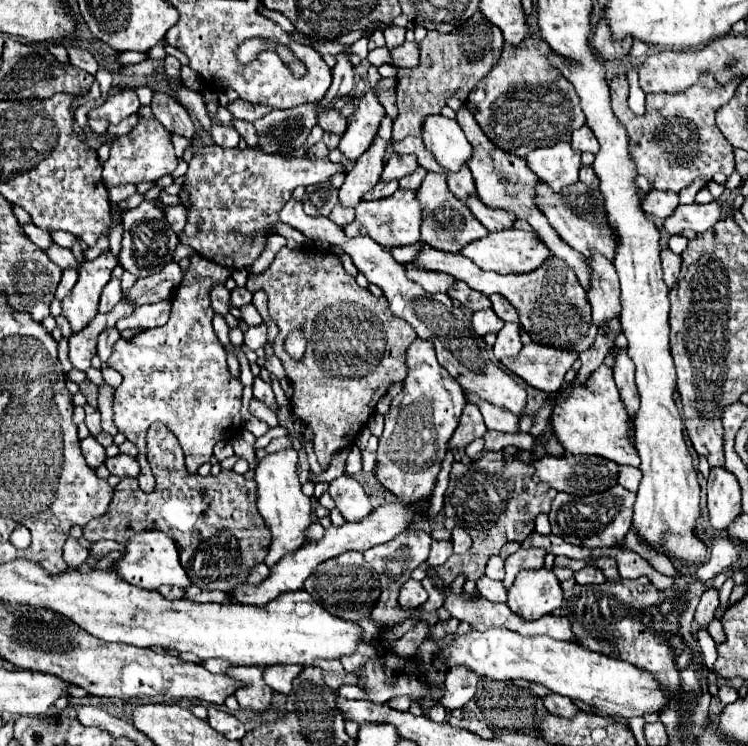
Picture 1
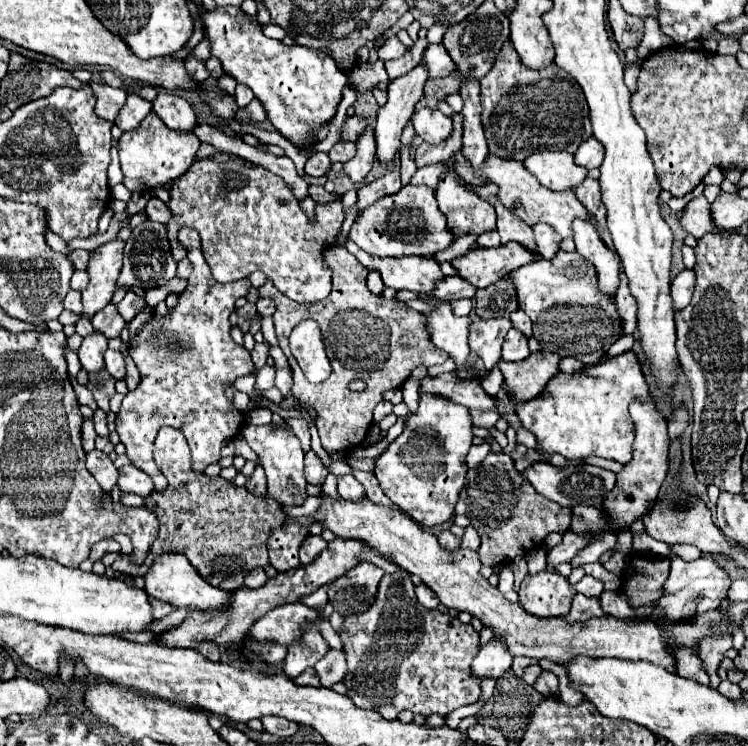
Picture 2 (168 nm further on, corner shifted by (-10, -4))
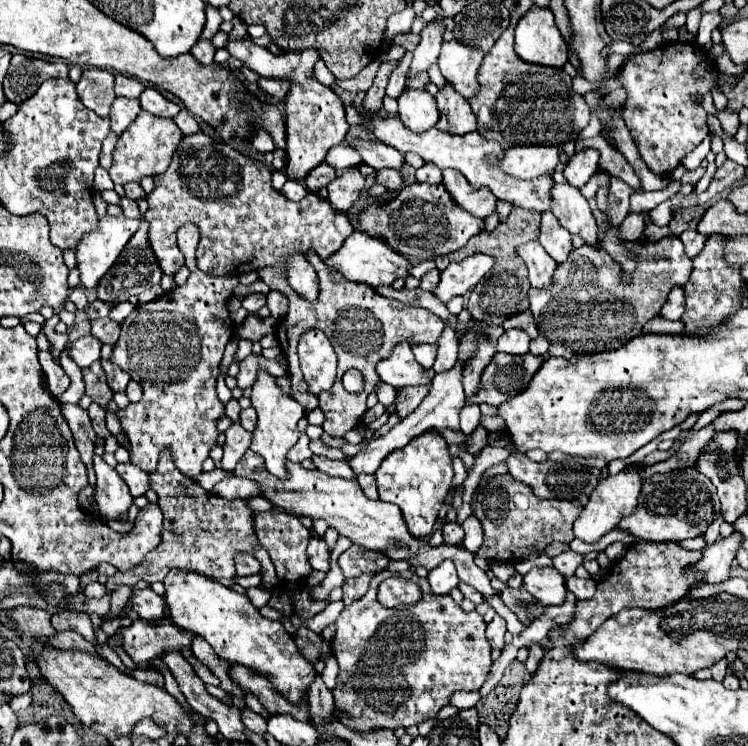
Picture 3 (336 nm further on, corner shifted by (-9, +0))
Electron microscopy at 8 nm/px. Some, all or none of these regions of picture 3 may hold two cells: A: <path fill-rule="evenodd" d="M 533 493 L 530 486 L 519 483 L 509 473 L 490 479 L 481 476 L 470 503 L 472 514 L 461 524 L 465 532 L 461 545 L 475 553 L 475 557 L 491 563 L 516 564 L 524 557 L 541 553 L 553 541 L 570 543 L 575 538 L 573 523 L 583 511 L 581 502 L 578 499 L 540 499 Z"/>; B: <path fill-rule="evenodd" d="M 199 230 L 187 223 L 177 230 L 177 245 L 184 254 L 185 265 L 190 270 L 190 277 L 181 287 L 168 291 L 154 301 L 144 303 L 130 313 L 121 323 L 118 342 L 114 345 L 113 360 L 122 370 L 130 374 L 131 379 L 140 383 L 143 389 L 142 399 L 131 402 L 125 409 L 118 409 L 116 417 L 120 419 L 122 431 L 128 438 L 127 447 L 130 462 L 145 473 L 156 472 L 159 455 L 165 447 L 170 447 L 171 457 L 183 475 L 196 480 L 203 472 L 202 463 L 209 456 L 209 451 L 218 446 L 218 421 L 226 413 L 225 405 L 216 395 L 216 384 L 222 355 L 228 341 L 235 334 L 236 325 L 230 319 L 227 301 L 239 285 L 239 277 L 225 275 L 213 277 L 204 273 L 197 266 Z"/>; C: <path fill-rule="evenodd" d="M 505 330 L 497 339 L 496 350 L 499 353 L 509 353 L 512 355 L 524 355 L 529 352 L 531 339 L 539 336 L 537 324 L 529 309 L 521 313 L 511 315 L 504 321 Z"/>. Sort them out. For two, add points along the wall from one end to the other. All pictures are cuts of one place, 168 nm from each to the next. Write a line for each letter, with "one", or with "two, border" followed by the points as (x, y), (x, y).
A: two, border (472, 514), (479, 521), (483, 533), (481, 545), (476, 553)
B: one
C: two, border (508, 329), (513, 327), (520, 328), (531, 338)

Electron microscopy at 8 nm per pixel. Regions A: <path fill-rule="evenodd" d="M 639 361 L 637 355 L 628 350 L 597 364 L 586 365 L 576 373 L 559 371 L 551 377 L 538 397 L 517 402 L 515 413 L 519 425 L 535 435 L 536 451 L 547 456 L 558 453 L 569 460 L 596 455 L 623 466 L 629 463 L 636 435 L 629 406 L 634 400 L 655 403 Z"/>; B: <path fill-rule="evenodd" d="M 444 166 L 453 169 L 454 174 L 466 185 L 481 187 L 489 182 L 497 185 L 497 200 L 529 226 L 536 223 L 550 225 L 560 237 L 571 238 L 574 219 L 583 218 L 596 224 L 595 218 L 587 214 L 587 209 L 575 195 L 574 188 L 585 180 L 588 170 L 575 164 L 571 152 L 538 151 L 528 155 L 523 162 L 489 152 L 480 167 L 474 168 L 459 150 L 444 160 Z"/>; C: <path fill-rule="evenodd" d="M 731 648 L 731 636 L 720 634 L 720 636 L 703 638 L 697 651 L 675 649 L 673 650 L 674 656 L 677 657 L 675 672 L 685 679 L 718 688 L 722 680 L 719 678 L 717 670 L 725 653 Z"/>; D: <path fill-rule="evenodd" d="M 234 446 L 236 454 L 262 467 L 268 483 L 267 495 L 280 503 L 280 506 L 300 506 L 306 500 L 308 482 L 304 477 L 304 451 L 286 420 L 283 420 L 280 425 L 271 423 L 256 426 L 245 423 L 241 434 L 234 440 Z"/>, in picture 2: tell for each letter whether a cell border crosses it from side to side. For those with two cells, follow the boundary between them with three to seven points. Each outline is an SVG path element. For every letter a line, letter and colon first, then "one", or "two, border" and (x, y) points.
A: one
B: two, border (522, 162), (523, 167), (539, 183), (547, 188), (557, 191), (564, 188), (573, 190)
C: two, border (697, 651), (699, 666), (706, 674), (710, 683)
D: two, border (241, 433), (247, 445), (256, 455), (260, 465)

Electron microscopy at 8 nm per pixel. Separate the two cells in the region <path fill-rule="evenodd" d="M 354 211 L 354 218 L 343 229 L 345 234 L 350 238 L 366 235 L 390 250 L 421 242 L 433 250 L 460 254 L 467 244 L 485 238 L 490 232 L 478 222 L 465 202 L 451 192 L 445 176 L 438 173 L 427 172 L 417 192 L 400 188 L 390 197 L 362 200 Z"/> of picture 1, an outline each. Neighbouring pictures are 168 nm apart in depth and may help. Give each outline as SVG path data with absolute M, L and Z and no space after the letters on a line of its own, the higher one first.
M427 172L421 186L417 189L416 199L422 207L420 242L433 247L433 250L460 254L461 249L465 248L467 244L489 235L490 231L482 226L481 222L478 222L465 202L451 192L444 175Z
M403 188L397 189L390 197L379 200L362 200L354 208L355 216L343 231L348 237L366 235L375 243L392 249L402 246L415 246L420 242L422 207L416 199L416 192Z

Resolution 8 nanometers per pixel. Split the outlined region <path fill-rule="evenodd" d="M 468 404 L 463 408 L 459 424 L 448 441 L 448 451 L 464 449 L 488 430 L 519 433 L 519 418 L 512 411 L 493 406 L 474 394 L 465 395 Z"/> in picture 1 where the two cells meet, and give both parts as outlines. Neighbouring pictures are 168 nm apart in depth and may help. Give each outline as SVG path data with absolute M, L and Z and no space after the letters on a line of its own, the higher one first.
M466 394L465 397L468 403L474 403L479 407L487 430L502 431L512 435L519 433L519 418L512 411L493 406L474 394Z
M468 403L463 408L459 424L457 424L453 436L449 438L448 451L456 453L458 449L466 448L478 437L483 437L487 431L479 407L474 403Z

